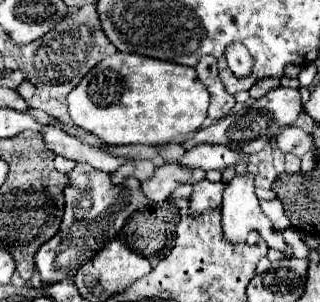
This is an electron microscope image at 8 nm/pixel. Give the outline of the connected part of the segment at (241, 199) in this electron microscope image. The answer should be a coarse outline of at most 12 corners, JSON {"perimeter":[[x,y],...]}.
{"perimeter":[[235,174],[223,190],[227,240],[257,230],[285,250],[281,232],[261,212],[253,174]]}

